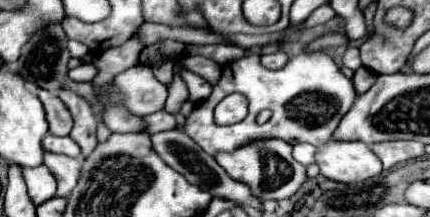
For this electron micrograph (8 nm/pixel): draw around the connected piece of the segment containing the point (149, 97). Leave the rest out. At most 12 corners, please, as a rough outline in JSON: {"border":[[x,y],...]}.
{"border":[[148,65],[116,75],[128,111],[164,109],[168,87]]}

